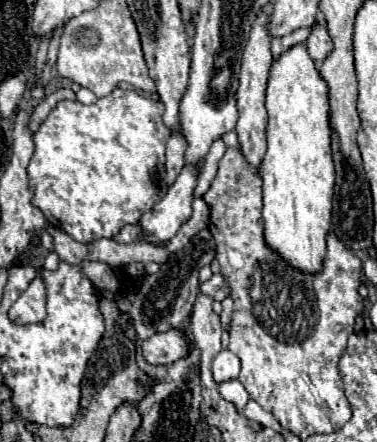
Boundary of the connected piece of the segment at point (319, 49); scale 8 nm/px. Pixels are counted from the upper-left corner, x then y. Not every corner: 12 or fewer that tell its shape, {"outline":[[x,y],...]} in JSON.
{"outline":[[312,26],[304,44],[314,62],[322,62],[332,50],[326,26]]}

